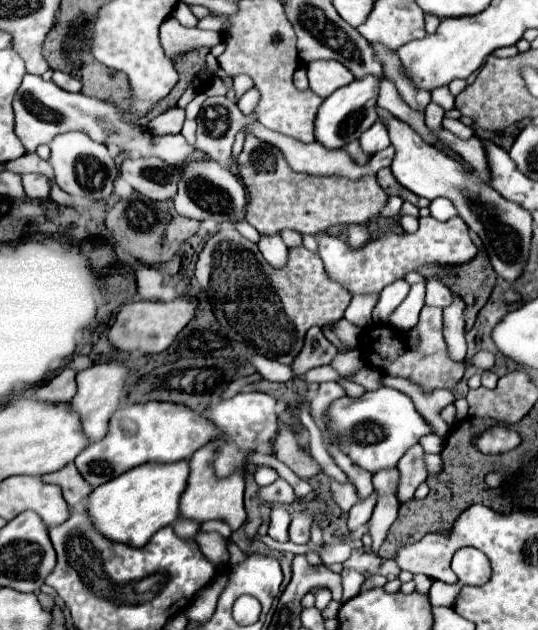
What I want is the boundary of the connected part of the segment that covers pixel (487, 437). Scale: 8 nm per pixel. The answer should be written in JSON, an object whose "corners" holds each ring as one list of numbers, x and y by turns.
{"corners":[[493,426,483,434,475,436,471,444,483,454,505,454,519,446,519,434,505,426]]}

